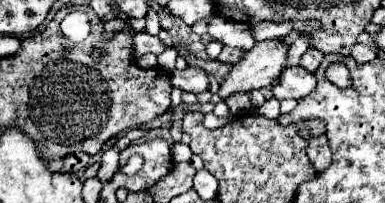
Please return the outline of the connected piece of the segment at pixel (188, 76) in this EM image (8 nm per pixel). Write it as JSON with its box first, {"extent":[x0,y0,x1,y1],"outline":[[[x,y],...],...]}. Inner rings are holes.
{"extent":[172,67,208,93],"outline":[[[186,67],[184,71],[172,73],[172,85],[190,93],[202,93],[208,89],[208,73],[200,67]]]}

